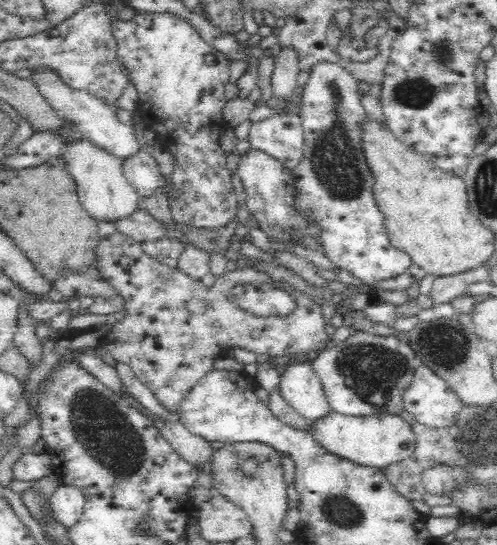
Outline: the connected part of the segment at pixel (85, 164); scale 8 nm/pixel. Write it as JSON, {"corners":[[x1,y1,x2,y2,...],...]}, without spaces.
{"corners":[[88,139,64,145,60,156,67,160,67,168,74,176,81,205,96,222,116,224,136,212,142,197,124,176,121,158,108,154]]}

